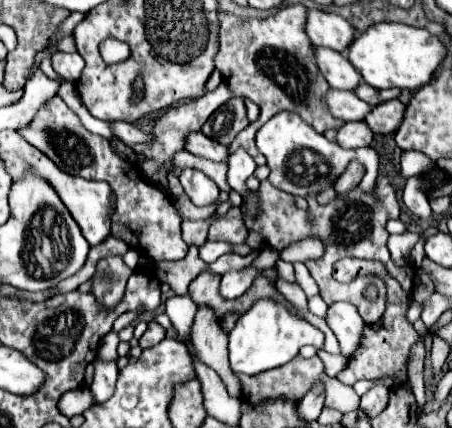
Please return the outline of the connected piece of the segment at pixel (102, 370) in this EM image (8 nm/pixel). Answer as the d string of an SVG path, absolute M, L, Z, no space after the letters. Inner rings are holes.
M100 358L94 360L94 382L92 382L92 392L96 402L104 402L114 394L114 384L118 376L118 366L116 362L104 362Z

